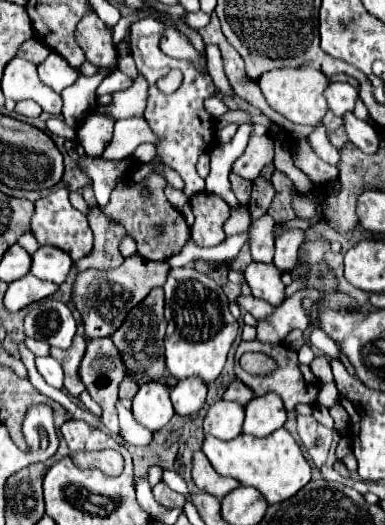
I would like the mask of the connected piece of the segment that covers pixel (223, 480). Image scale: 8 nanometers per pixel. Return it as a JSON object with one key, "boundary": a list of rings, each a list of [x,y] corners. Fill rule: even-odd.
{"boundary":[[[202,451],[194,453],[194,461],[192,461],[192,479],[196,483],[198,489],[212,493],[214,497],[222,499],[224,495],[228,495],[232,489],[236,489],[240,483],[232,477],[222,477],[216,473],[216,469],[210,465],[208,457]]]}

